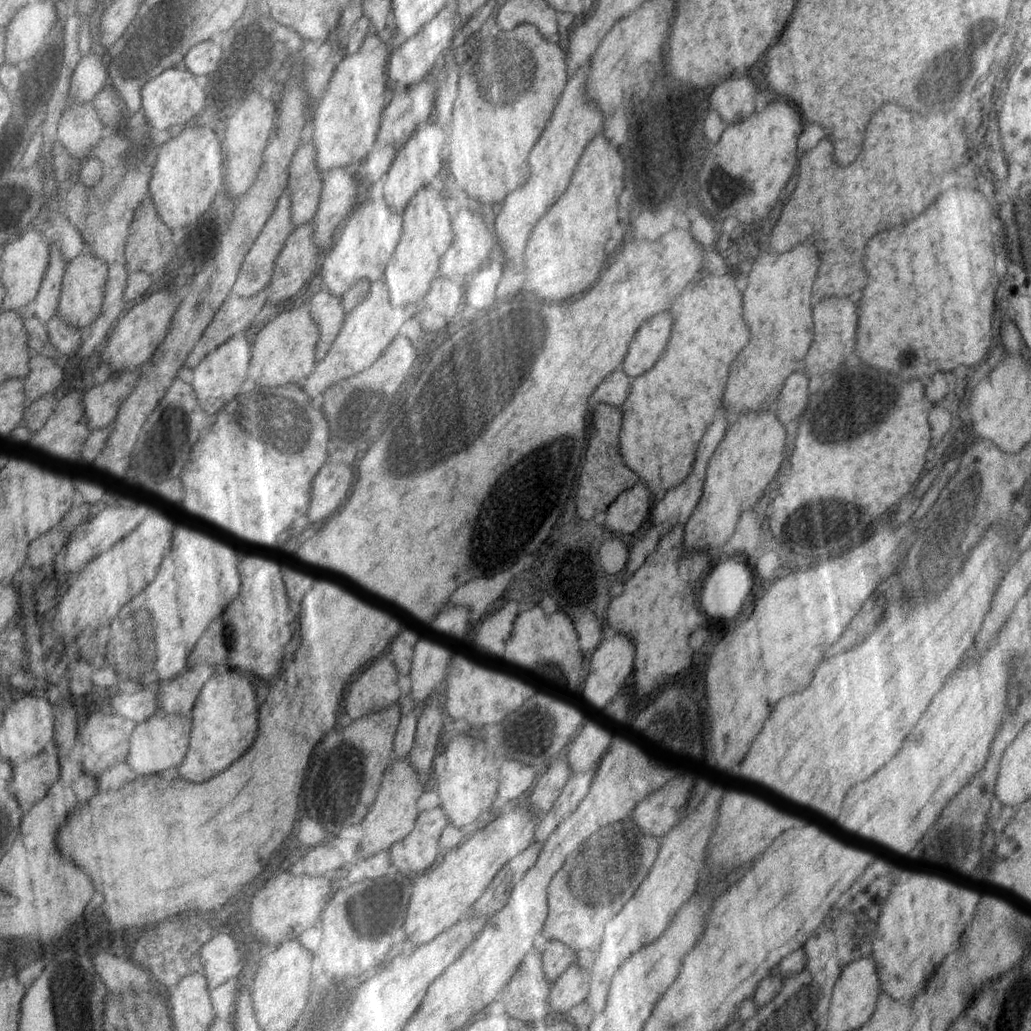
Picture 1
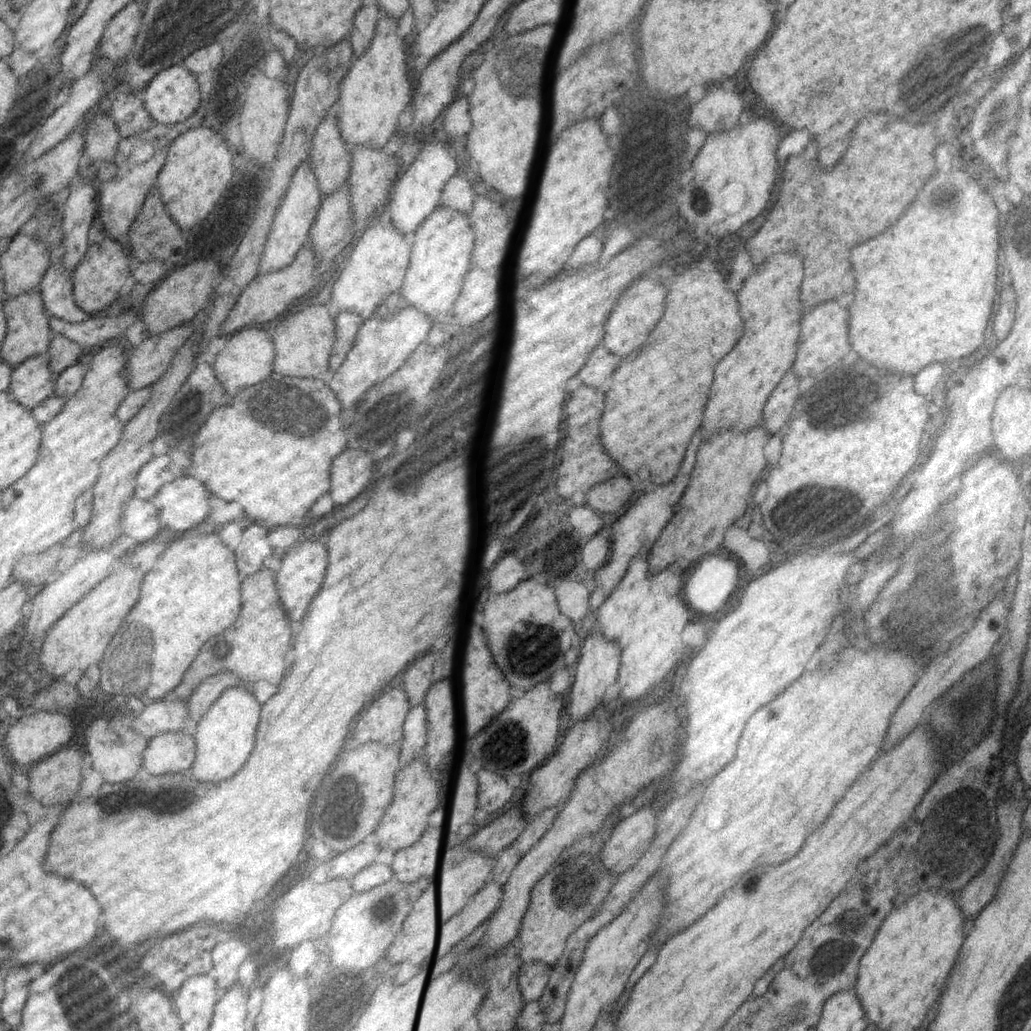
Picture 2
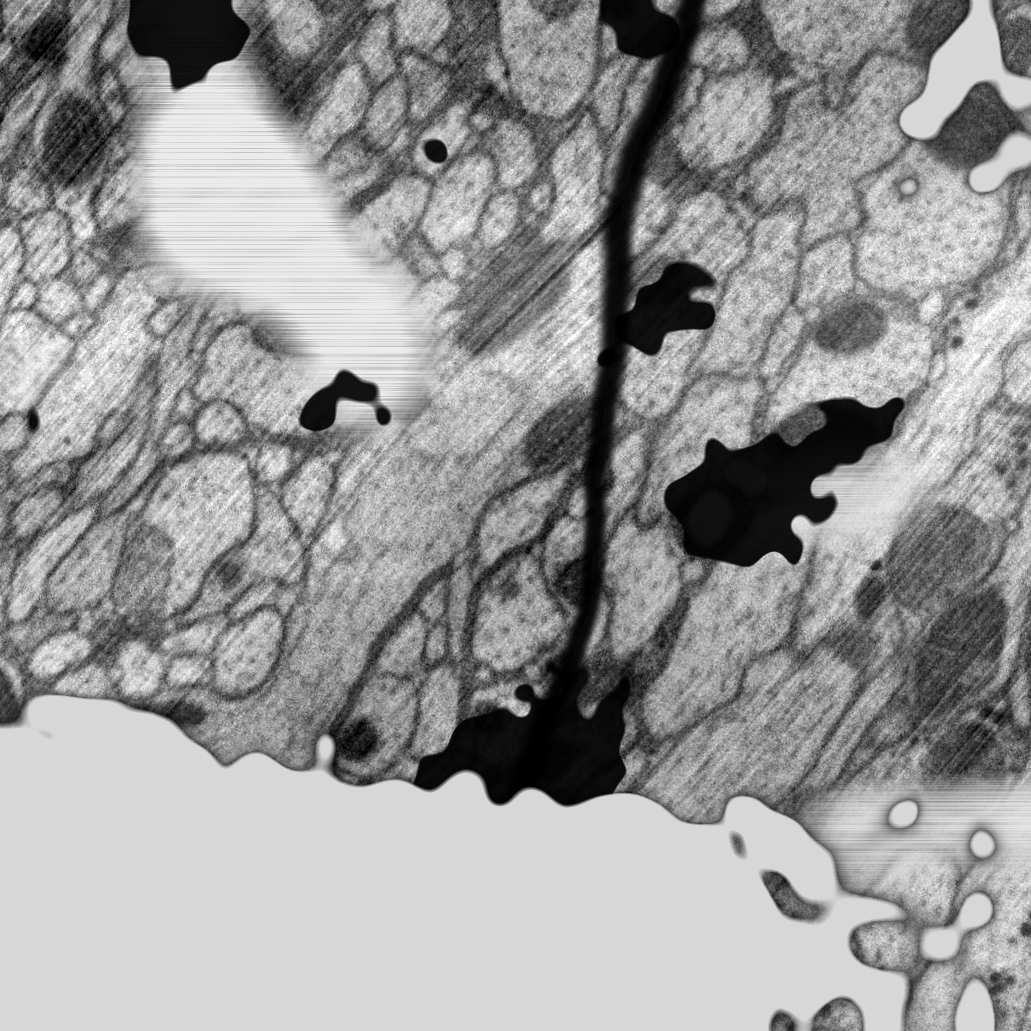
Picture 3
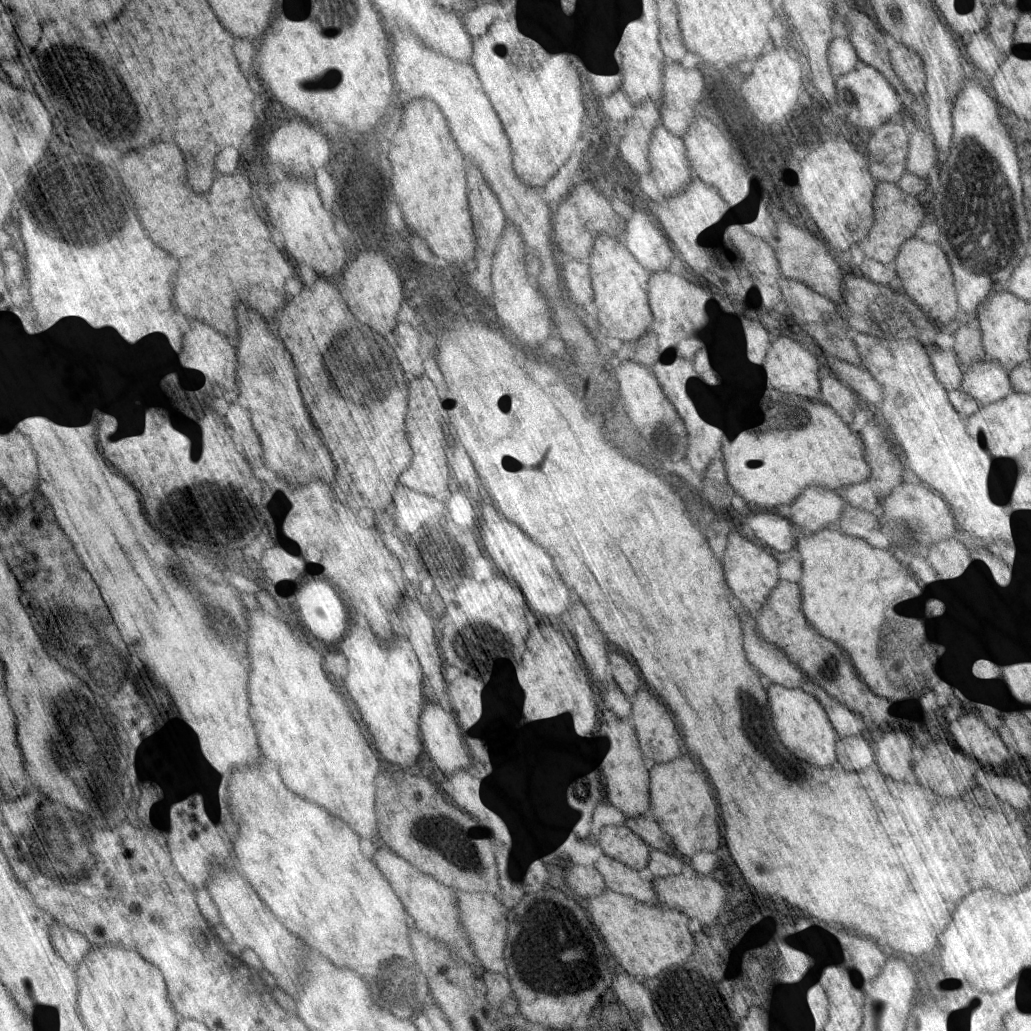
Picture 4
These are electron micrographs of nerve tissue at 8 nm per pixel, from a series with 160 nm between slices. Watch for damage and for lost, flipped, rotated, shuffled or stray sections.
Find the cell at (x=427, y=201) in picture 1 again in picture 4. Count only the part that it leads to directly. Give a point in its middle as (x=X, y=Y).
(x=619, y=290)

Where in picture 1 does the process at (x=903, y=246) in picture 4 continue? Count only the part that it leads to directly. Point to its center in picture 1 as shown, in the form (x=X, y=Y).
(x=85, y=282)

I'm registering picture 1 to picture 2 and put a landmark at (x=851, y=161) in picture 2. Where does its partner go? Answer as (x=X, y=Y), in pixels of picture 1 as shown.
(x=860, y=167)

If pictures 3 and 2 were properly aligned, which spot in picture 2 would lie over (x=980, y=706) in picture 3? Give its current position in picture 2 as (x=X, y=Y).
(x=974, y=778)

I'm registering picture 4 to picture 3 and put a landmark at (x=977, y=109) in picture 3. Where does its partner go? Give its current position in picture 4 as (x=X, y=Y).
(x=61, y=183)

